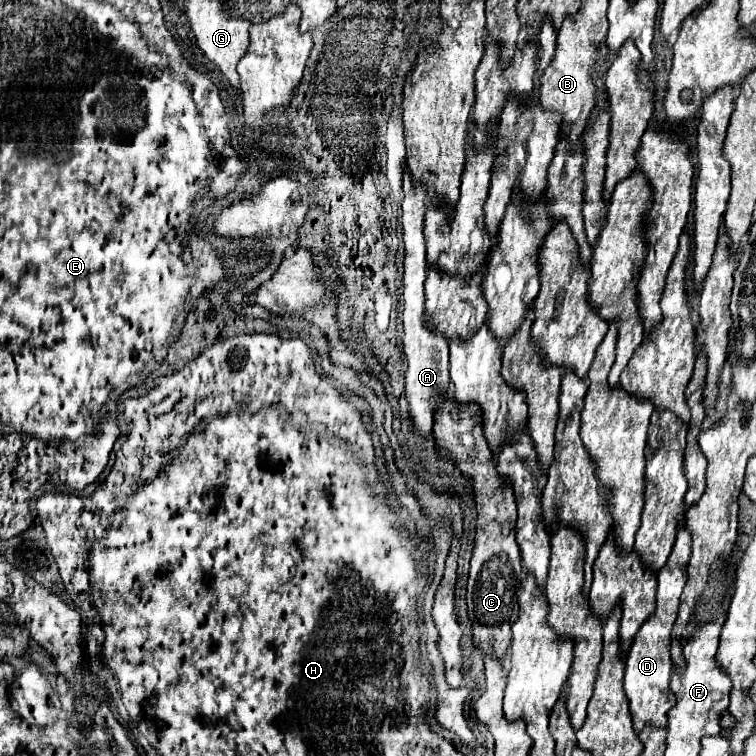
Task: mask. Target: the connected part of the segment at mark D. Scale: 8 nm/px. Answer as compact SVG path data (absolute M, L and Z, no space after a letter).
M687 531L677 533L675 549L671 551L671 557L667 559L667 565L659 571L657 581L657 611L643 623L639 633L633 639L633 645L627 655L627 669L625 669L625 695L629 699L629 709L633 715L633 729L639 735L643 727L667 727L667 711L675 705L675 695L669 689L669 679L671 679L671 629L677 619L679 611L679 599L681 591L687 581L687 561L691 553L691 537Z

